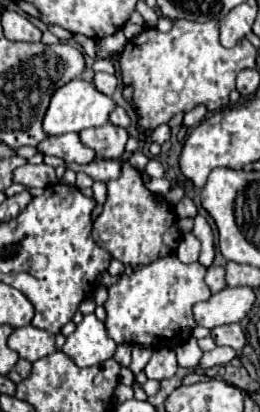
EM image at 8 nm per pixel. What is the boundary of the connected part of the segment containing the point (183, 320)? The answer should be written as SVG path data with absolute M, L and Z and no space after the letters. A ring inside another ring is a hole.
M169 255L139 267L131 275L121 275L121 279L109 287L109 297L103 305L107 311L105 327L109 337L119 345L145 345L151 349L175 349L187 341L193 327L197 327L193 305L211 297L211 291L203 281L205 271L207 269L199 263L185 265L175 255Z

